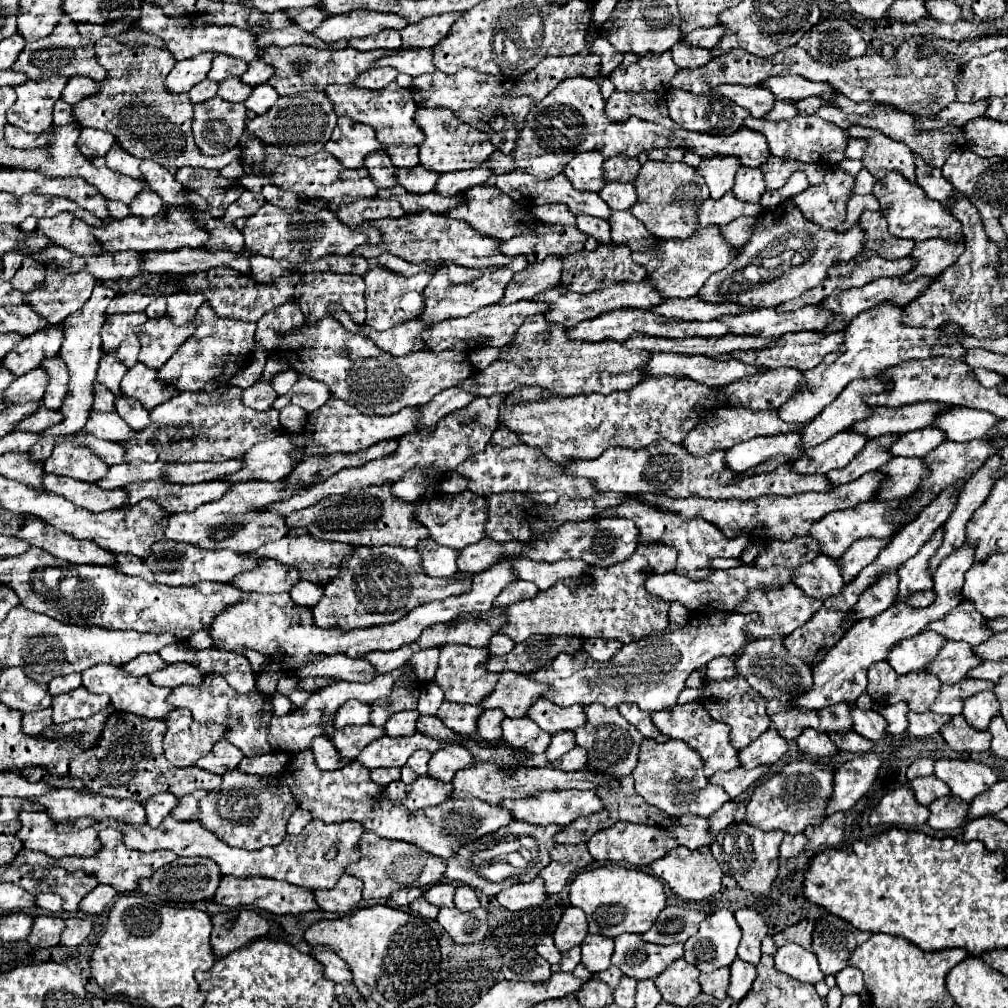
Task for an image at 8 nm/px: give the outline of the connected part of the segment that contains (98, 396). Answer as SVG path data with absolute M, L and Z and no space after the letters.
M95 382L95 402L93 402L95 412L113 412L115 410L115 394L111 394L103 384Z

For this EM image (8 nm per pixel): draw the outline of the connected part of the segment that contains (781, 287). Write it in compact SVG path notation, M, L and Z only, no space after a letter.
M783 200L763 214L759 228L755 228L747 248L743 248L743 256L735 256L723 272L711 276L701 288L699 298L707 302L731 300L745 306L775 308L821 284L827 268L859 256L859 252L863 252L863 238L865 232L859 224L853 224L845 232L823 230L819 224L801 216L799 208L795 208L791 200Z

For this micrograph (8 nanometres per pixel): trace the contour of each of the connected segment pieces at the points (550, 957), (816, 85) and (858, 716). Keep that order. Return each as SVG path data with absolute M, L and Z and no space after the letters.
M545 936L545 938L541 940L541 944L537 944L537 952L539 952L539 956L543 956L549 964L559 964L559 960L561 960L561 952L555 948L551 936Z
M803 76L769 78L767 82L763 82L763 86L767 86L777 100L795 100L795 102L809 96L823 96L825 100L835 100L835 96L839 94L839 90L831 88L831 84L803 80Z
M851 704L851 716L853 716L853 730L857 734L861 734L867 740L883 740L887 736L887 722L883 720L883 716L875 710L859 710L855 708L855 704Z

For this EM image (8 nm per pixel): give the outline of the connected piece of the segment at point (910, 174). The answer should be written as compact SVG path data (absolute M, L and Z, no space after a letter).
M851 126L847 130L853 138L871 138L873 144L867 150L867 156L863 160L863 166L875 176L875 180L881 180L891 170L899 170L907 180L915 182L915 164L913 164L913 152L899 144L897 140L891 140L889 136L883 136L879 130L871 130L865 126Z

